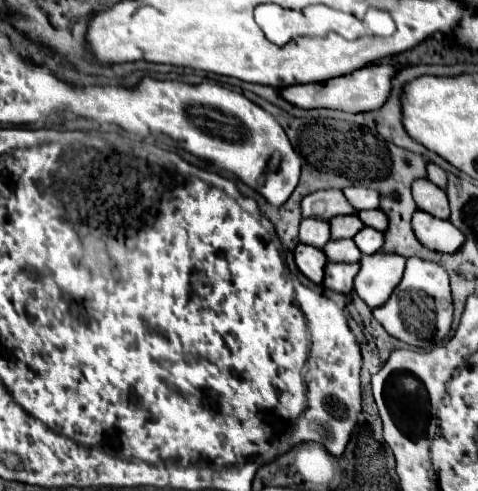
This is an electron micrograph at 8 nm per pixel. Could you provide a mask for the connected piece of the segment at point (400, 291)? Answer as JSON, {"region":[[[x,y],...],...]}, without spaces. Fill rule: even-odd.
{"region":[[[409,257],[405,275],[401,283],[391,293],[389,301],[373,309],[373,317],[385,327],[385,331],[409,345],[431,349],[439,345],[451,329],[453,321],[453,301],[449,289],[449,275],[445,269],[433,261],[423,261],[419,257]]]}

